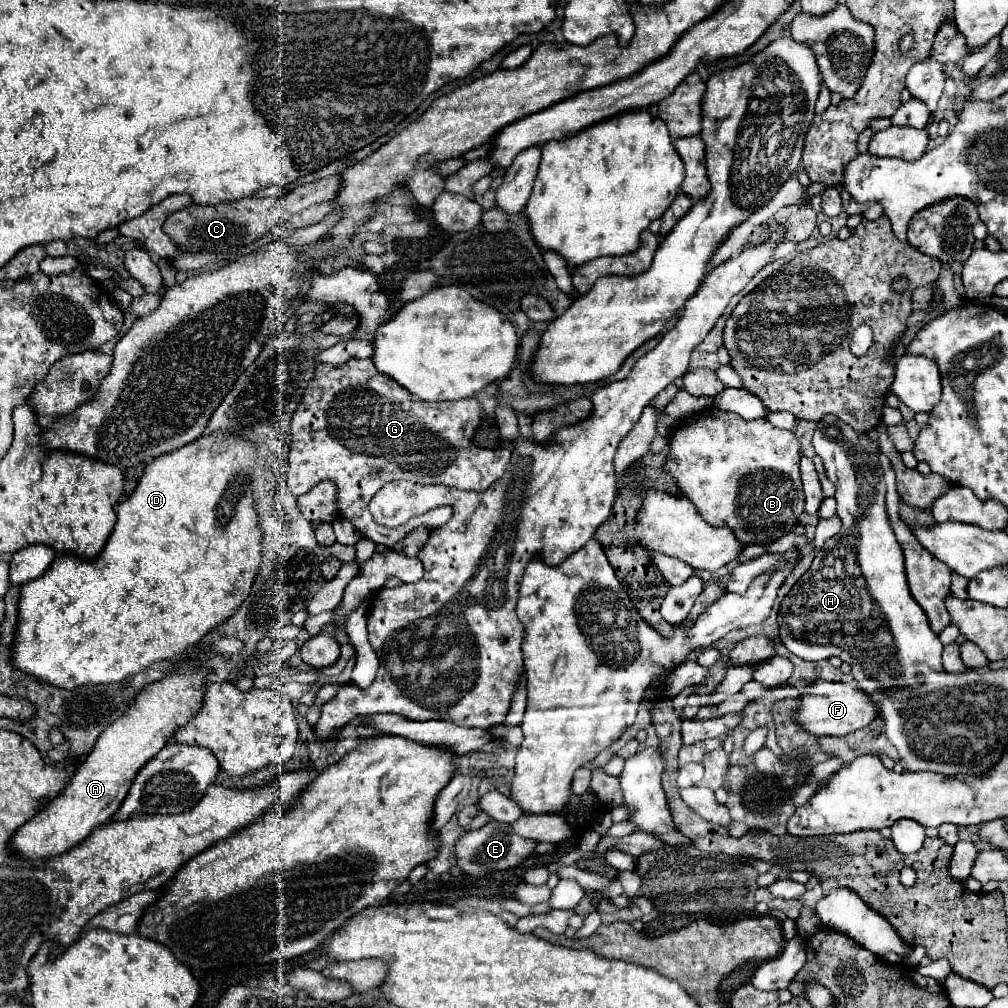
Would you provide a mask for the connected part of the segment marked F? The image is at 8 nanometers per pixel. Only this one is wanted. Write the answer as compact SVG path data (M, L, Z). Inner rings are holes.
M814 681L814 685L806 687L806 695L800 699L800 711L796 713L796 721L810 731L812 735L848 735L872 723L878 717L878 707L862 689L850 683L832 683L832 681Z

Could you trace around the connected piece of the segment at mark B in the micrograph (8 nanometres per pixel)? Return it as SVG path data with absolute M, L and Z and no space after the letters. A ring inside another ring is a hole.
M712 411L712 417L696 415L670 437L666 471L674 475L682 493L698 507L700 515L716 527L728 525L742 543L766 545L790 533L804 511L804 491L800 479L800 443L792 431L774 427L768 419L746 421L730 411Z

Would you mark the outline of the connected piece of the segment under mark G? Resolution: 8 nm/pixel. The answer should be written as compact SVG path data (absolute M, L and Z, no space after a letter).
M350 361L344 365L318 365L314 379L308 385L298 409L292 417L292 441L290 441L290 463L288 463L287 486L298 497L308 493L314 483L330 479L338 485L338 511L344 519L348 519L364 537L374 543L394 547L404 533L410 529L386 529L372 519L368 511L368 503L374 493L390 483L408 479L414 483L430 483L430 485L448 485L464 491L484 491L496 479L500 479L506 471L506 463L510 461L510 451L506 449L482 449L474 443L474 435L484 417L484 409L480 403L470 399L460 401L444 401L444 403L428 403L416 399L404 387L400 387L394 379L378 373L372 361Z

